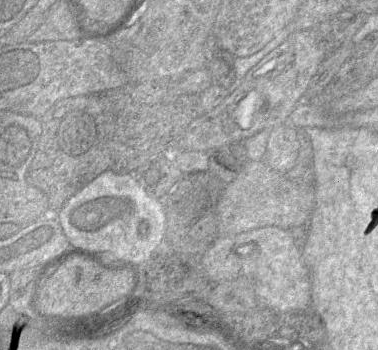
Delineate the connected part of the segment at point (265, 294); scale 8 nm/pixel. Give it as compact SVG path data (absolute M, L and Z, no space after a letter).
M265 226L236 234L233 237L236 253L241 258L241 275L253 285L260 304L274 311L304 311L311 308L311 277L303 261L301 248L296 245L288 229L277 226Z

